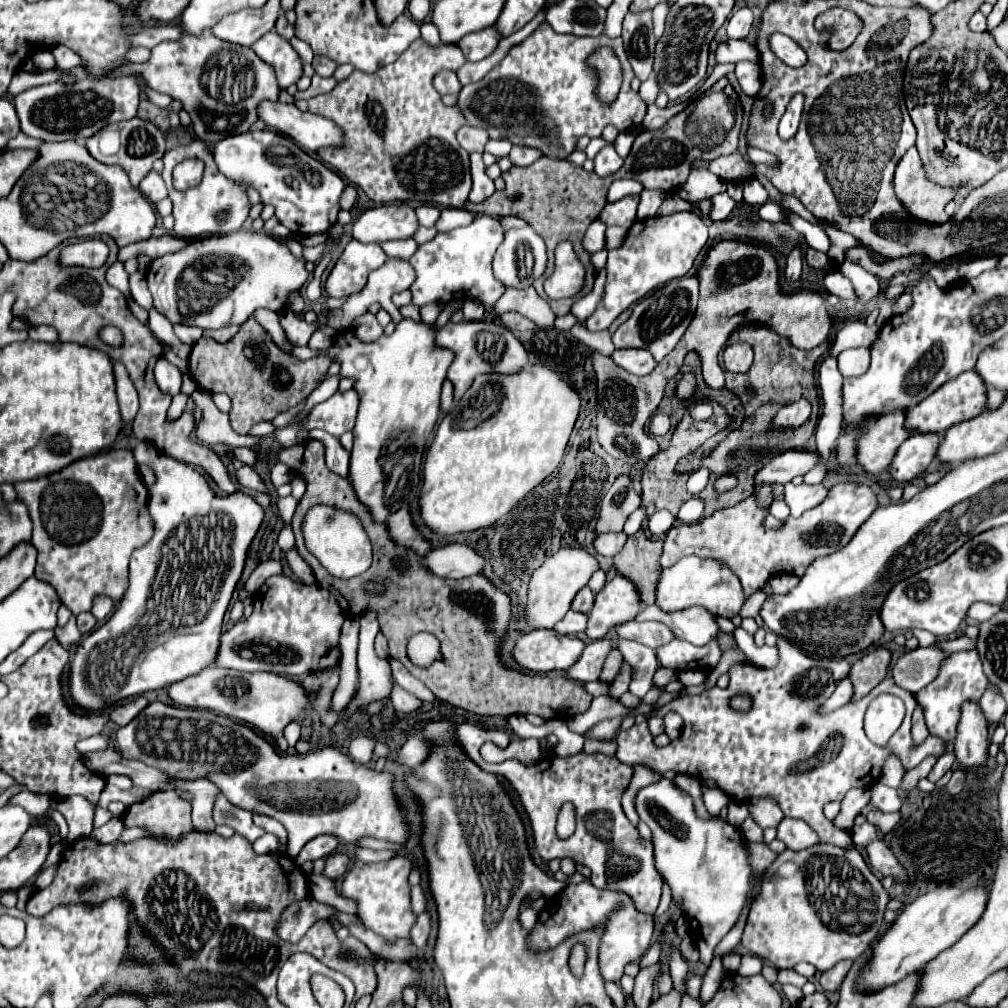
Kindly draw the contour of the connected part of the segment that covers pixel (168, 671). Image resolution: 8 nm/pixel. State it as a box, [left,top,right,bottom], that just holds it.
[68,441,264,713]

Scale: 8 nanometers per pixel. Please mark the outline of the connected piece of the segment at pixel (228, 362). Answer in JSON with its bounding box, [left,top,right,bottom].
[188,317,330,435]

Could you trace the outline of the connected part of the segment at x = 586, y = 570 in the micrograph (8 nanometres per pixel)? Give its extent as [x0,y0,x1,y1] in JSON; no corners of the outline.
[524,547,600,629]

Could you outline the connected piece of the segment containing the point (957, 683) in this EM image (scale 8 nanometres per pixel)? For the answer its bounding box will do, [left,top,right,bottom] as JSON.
[916,649,988,741]

